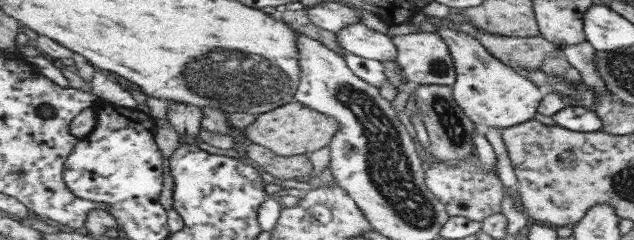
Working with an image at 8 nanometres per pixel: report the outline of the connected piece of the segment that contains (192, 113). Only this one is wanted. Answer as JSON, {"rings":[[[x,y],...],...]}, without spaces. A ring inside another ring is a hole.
{"rings":[[[168,101],[168,117],[169,123],[179,133],[180,143],[187,142],[195,144],[195,137],[200,137],[202,121],[205,117],[202,108],[193,104],[185,104],[185,102]]]}

